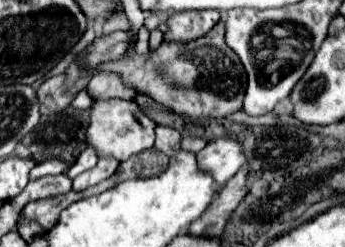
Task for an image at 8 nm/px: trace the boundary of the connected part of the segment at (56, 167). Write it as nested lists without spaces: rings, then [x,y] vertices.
[[[49,159],[49,161],[43,161],[43,163],[37,163],[37,167],[33,167],[33,171],[29,171],[29,179],[35,181],[39,177],[45,177],[45,175],[59,175],[59,173],[65,173],[67,169],[67,163],[65,161],[59,161],[59,159]]]

